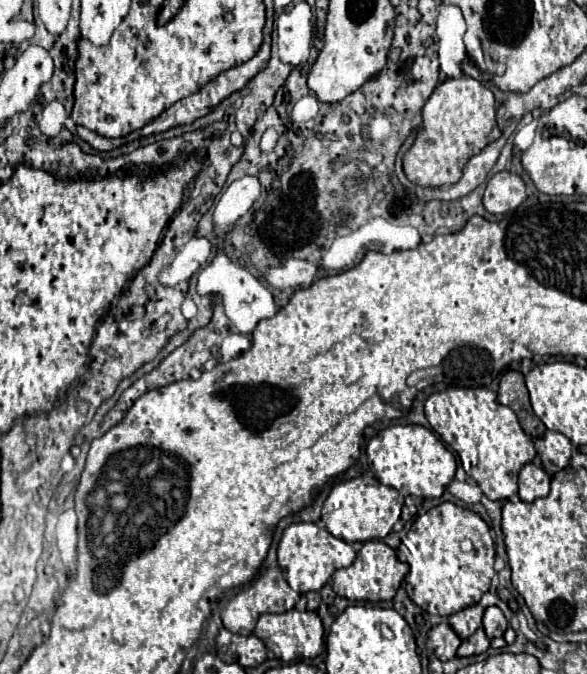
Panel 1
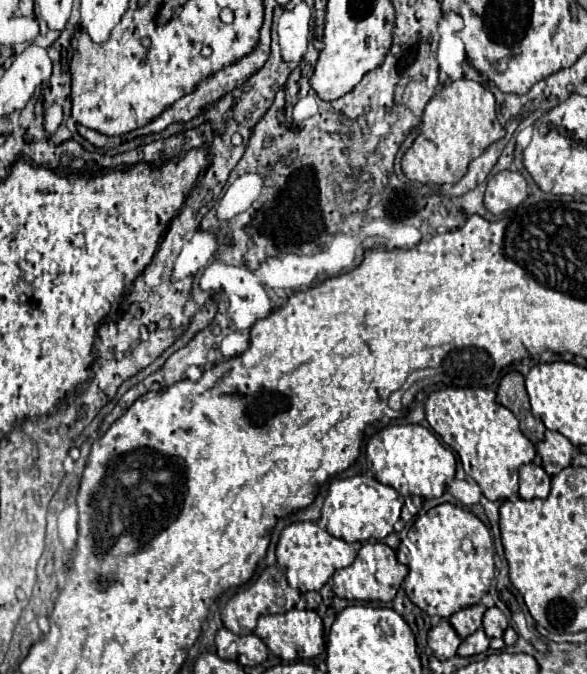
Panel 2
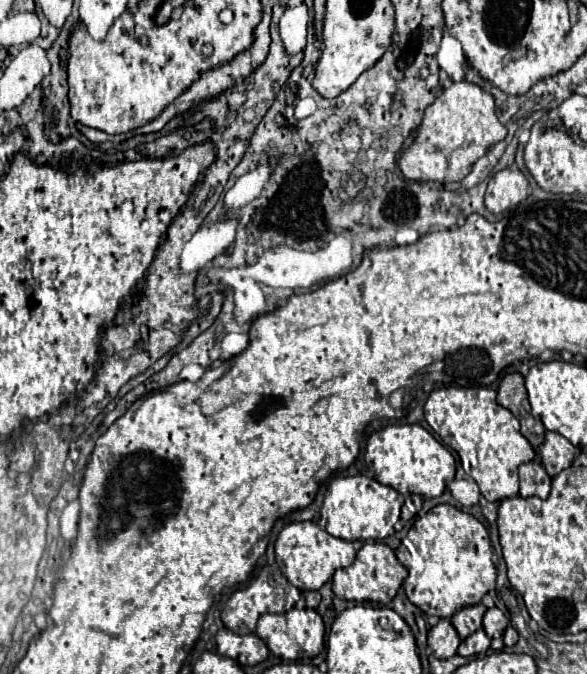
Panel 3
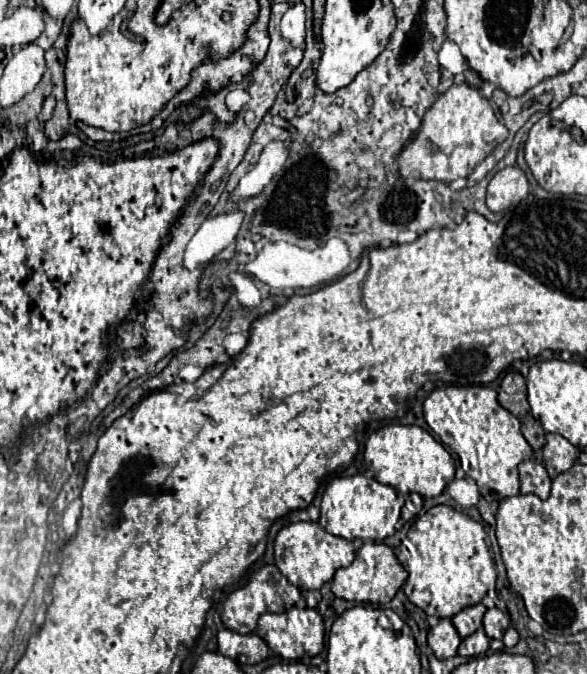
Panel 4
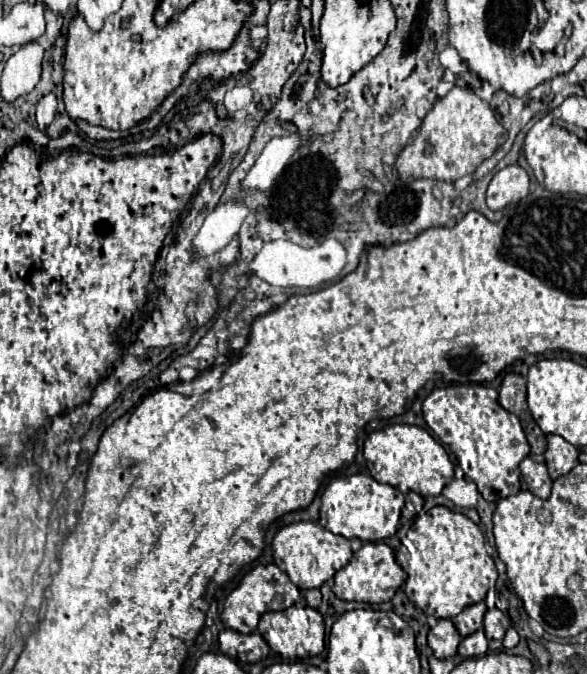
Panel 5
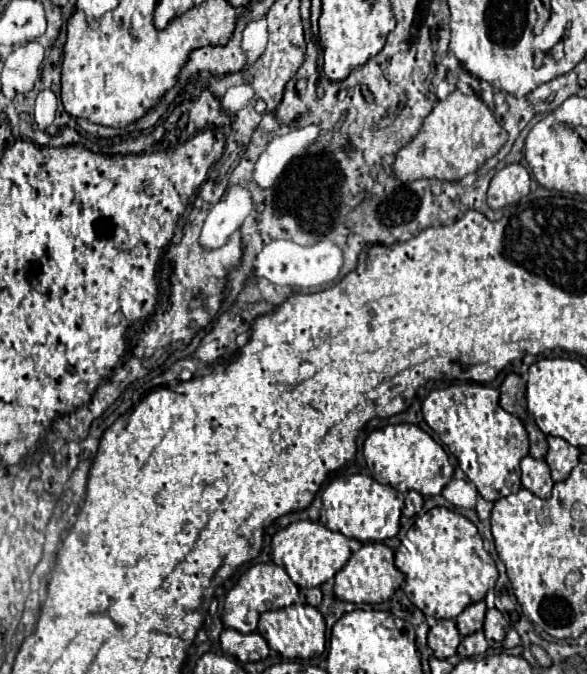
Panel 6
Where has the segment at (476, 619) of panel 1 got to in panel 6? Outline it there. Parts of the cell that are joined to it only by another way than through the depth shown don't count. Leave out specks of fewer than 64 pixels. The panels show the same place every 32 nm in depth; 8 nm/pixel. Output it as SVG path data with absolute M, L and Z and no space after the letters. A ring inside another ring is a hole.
M486 602L470 604L470 606L456 618L456 628L458 628L460 636L468 636L468 634L474 634L474 632L482 630L484 614L486 614Z

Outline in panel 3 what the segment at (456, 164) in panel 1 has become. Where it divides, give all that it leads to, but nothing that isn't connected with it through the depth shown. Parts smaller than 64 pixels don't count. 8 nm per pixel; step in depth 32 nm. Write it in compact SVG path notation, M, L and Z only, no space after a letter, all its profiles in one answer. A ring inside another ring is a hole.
M466 80L454 82L450 88L442 90L438 98L426 108L418 134L400 156L398 166L402 176L408 180L434 180L450 184L468 176L472 164L480 160L480 156L484 156L492 144L504 140L506 134L508 130L500 124L494 112L494 98L476 84Z

